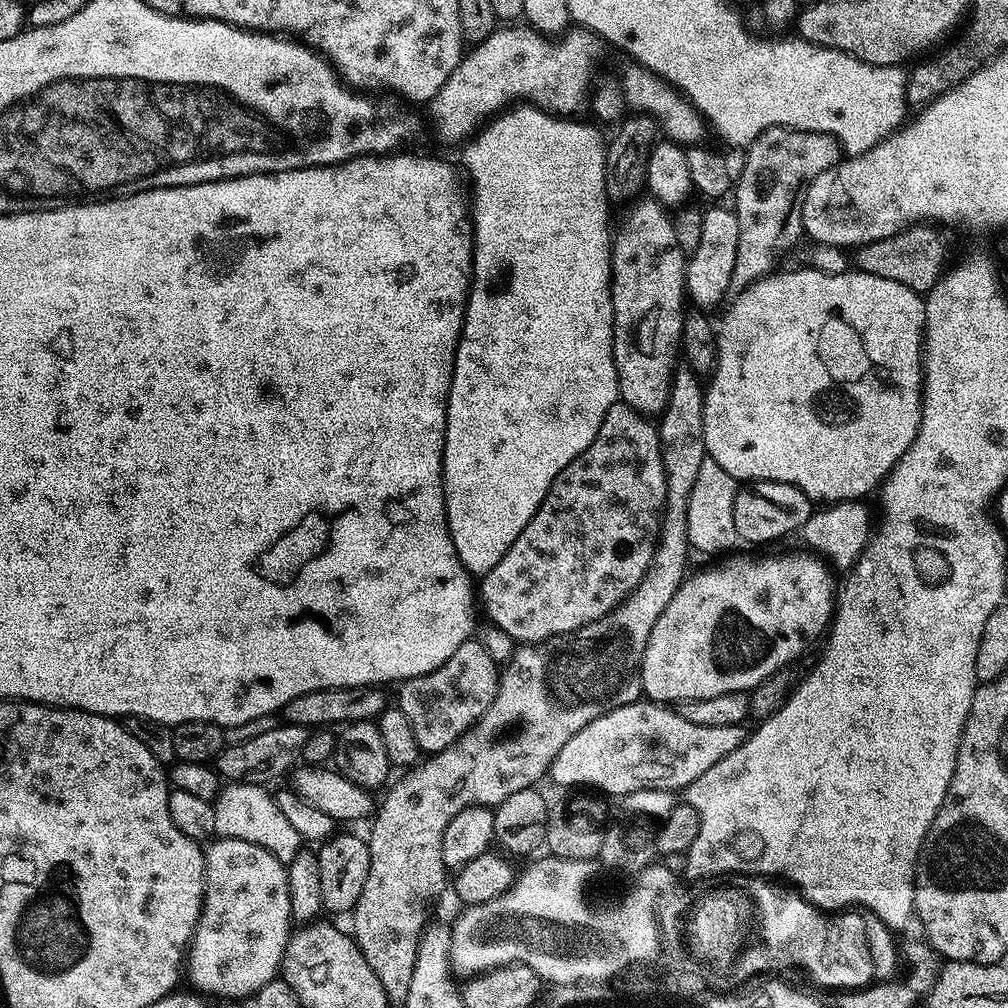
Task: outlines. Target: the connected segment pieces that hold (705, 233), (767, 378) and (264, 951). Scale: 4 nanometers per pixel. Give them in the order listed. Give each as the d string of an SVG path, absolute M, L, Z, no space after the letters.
M712 206L712 209L707 209L704 212L704 217L702 218L702 239L698 242L698 250L694 250L687 257L684 270L684 286L687 299L695 307L705 310L713 310L712 308L718 307L720 303L723 305L725 303L724 295L733 291L734 258L738 258L738 218L736 213L731 207L716 207L720 206Z
M801 266L793 272L773 271L771 274L764 276L761 280L756 280L753 284L748 285L739 293L740 296L732 305L727 305L728 313L724 316L724 321L718 324L716 333L716 367L710 373L710 379L704 388L704 451L706 456L718 462L722 469L733 476L739 482L751 482L753 480L769 480L770 482L786 482L798 490L802 490L813 502L843 502L846 500L859 501L860 496L867 492L875 493L880 485L884 482L884 477L906 454L910 448L920 425L920 402L922 399L922 345L924 342L924 301L925 297L919 292L910 290L910 286L902 286L902 282L890 282L890 278L878 278L878 274L866 274L859 270L849 270L842 274L822 274L818 270Z
M213 839L204 853L204 905L192 943L186 949L186 980L193 984L189 985L208 998L225 996L228 1000L247 1001L266 982L277 979L293 928L287 867L270 850L254 846L254 842Z

